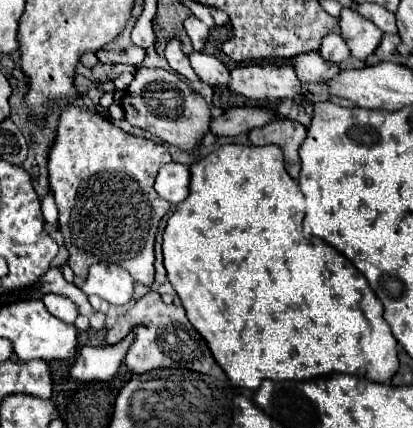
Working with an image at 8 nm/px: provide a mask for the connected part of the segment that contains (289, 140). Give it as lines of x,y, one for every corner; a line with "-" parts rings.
274,120
264,124
262,128
250,130
250,142
252,144
276,144
284,152
286,170
288,174
298,180
300,174
300,158
298,148
306,138
306,126
294,120

